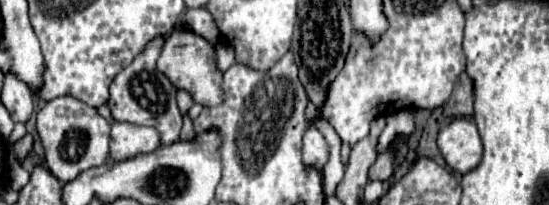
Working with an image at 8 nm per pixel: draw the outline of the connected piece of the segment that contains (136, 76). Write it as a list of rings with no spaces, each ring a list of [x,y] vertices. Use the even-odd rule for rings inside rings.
[[[158,35],[158,39],[154,39],[154,43],[146,45],[146,51],[140,51],[136,55],[136,59],[122,73],[116,75],[116,79],[110,85],[108,105],[110,105],[112,117],[116,121],[126,121],[126,123],[134,123],[134,125],[150,125],[150,127],[158,129],[158,133],[162,135],[162,145],[170,145],[180,139],[182,115],[176,105],[176,87],[166,79],[166,75],[162,75],[156,69],[156,61],[164,47],[164,41],[166,41],[166,37]]]

